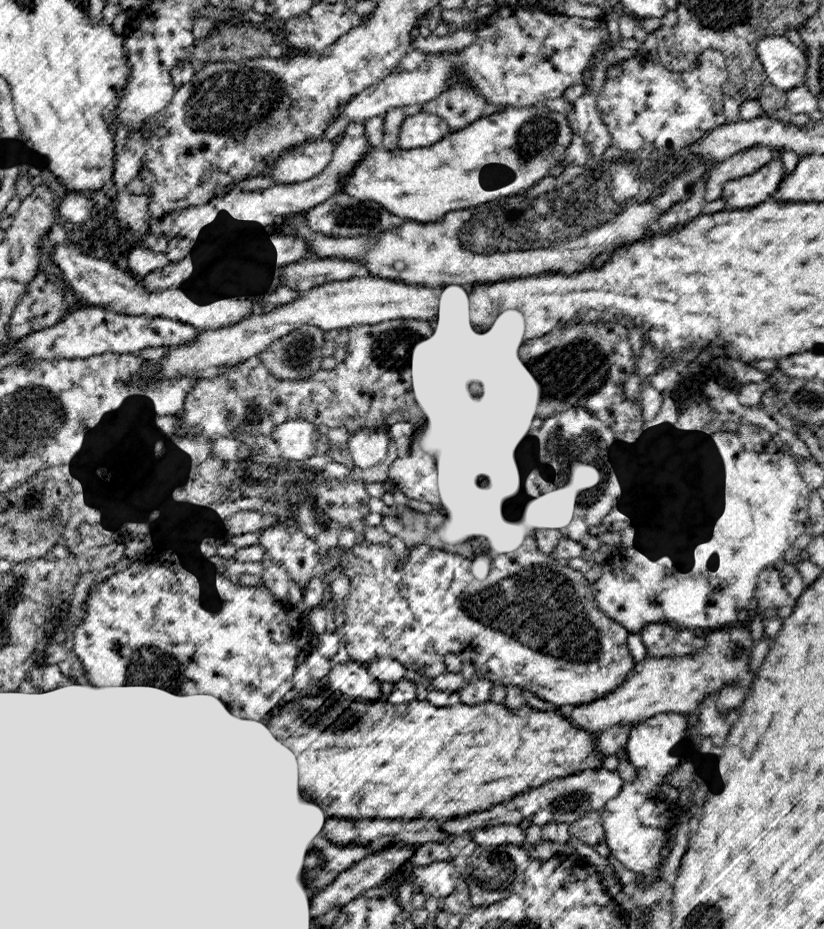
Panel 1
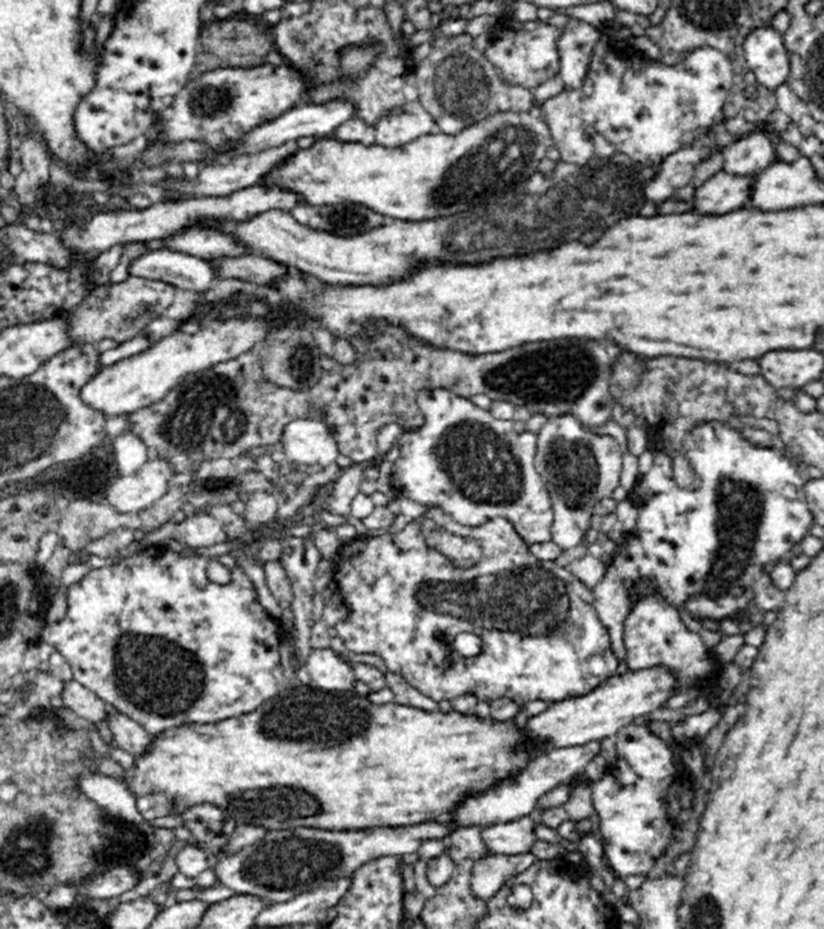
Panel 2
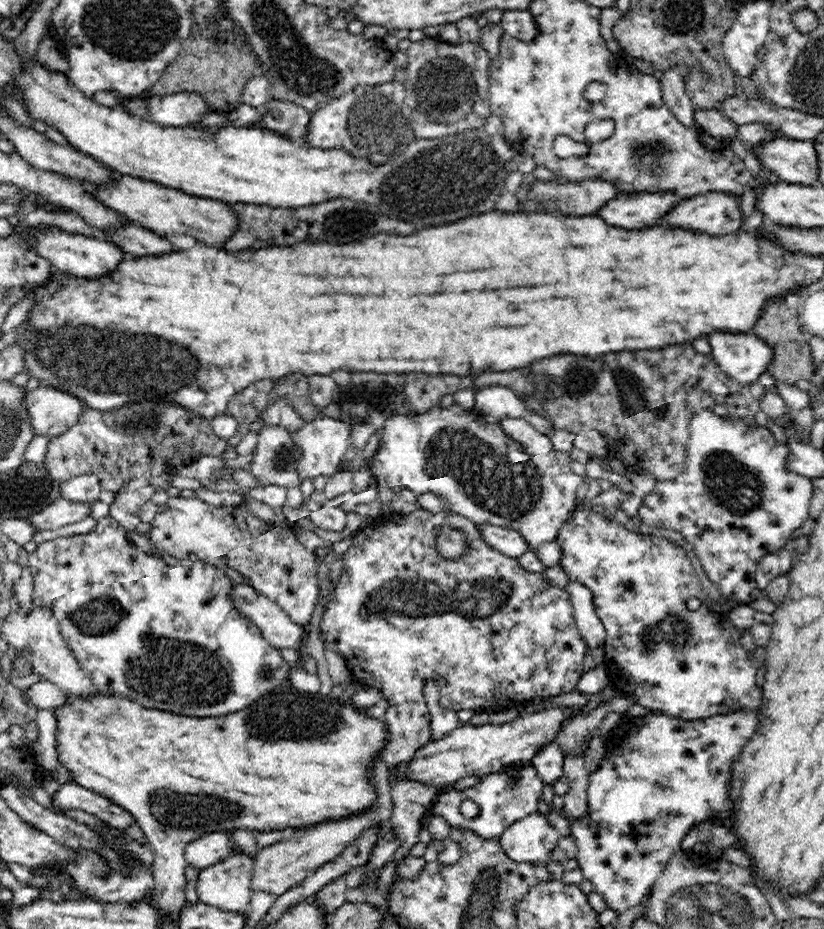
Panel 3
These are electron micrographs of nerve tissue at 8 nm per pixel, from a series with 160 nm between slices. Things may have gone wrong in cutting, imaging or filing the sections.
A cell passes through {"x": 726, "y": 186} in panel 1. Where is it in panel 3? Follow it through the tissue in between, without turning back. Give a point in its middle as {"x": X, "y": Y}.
{"x": 628, "y": 210}

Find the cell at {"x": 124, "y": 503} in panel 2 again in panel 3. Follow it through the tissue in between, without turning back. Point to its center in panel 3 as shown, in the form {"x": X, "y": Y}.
{"x": 60, "y": 513}

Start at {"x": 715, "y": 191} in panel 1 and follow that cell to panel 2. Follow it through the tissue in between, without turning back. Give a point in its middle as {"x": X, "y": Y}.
{"x": 752, "y": 155}

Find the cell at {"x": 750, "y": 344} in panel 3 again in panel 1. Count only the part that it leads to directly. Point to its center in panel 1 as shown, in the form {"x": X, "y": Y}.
{"x": 822, "y": 366}

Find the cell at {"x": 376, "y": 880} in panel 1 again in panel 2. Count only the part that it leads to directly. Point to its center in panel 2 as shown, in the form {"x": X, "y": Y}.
{"x": 309, "y": 908}

